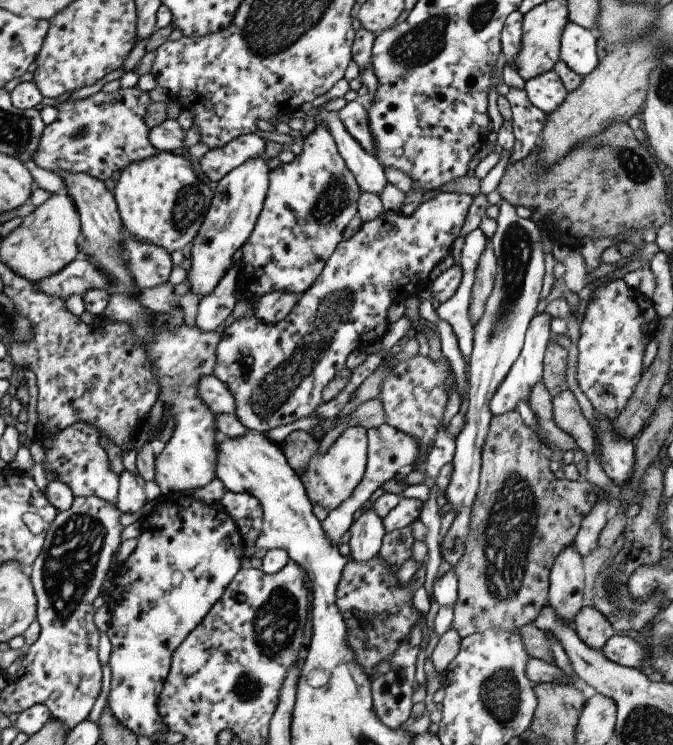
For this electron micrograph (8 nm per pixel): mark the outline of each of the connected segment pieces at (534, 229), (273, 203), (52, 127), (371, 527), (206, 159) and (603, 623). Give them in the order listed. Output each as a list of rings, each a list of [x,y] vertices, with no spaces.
[[[502,199],[494,200],[499,207],[494,236],[488,241],[496,259],[496,274],[492,290],[485,300],[483,313],[472,326],[472,350],[467,362],[467,380],[469,386],[466,394],[469,401],[465,412],[464,425],[454,440],[453,472],[447,488],[445,499],[457,510],[457,516],[440,540],[441,559],[453,566],[462,556],[463,546],[468,536],[470,507],[478,490],[480,459],[482,447],[493,415],[488,408],[498,385],[505,379],[513,362],[521,351],[524,335],[530,319],[536,314],[538,297],[545,290],[543,246],[547,238],[543,228],[530,219],[521,219],[515,215],[514,208]]]
[[[324,122],[303,139],[301,153],[289,164],[270,170],[267,195],[255,227],[247,241],[240,247],[242,264],[235,278],[236,292],[249,303],[255,303],[265,294],[276,291],[299,294],[307,291],[319,277],[329,256],[342,240],[345,226],[356,213],[360,189],[351,172],[339,156]]]
[[[132,87],[111,94],[99,92],[73,102],[68,99],[55,105],[57,118],[44,126],[29,165],[52,173],[87,174],[103,182],[113,172],[155,156],[158,151],[149,145],[149,129],[142,120],[149,103],[147,92]]]
[[[372,508],[361,511],[361,516],[350,525],[349,551],[351,560],[365,563],[372,560],[380,550],[380,545],[386,531],[383,529],[381,519],[373,512]]]
[[[248,133],[225,144],[222,148],[210,149],[199,158],[199,170],[211,181],[218,182],[233,168],[248,159],[264,156],[264,143],[259,136]]]
[[[582,607],[571,625],[579,641],[595,651],[601,651],[604,643],[613,637],[613,628],[594,607]]]

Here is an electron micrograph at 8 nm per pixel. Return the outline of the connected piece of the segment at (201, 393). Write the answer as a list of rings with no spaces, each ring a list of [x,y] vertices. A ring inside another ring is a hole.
[[[208,375],[198,383],[198,396],[215,415],[235,415],[231,392],[215,376]]]

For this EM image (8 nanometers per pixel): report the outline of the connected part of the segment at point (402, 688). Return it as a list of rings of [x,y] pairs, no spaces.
[[[419,613],[418,620],[411,628],[410,634],[395,648],[394,654],[389,658],[389,670],[383,675],[373,676],[370,680],[370,692],[372,695],[372,708],[377,719],[389,729],[399,729],[400,724],[408,720],[411,712],[411,696],[415,690],[415,662],[419,644],[422,640],[421,630],[424,618]]]

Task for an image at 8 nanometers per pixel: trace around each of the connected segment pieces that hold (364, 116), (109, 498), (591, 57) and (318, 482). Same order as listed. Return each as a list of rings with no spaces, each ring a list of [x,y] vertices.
[[[347,101],[338,112],[338,120],[364,152],[375,155],[375,144],[368,128],[368,110],[360,103]]]
[[[77,421],[55,437],[42,436],[40,443],[45,451],[49,468],[57,475],[57,480],[71,490],[74,497],[97,496],[111,505],[117,503],[118,476],[107,465],[107,456],[99,445],[99,434],[93,424]]]
[[[570,21],[560,37],[559,59],[579,77],[589,75],[597,66],[597,36]]]
[[[348,427],[325,450],[324,454],[314,453],[307,460],[306,468],[300,475],[307,499],[311,505],[331,511],[351,497],[352,491],[362,480],[366,466],[366,431],[360,427]]]

